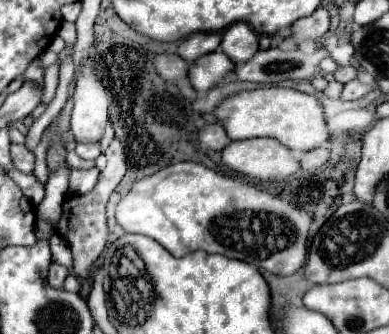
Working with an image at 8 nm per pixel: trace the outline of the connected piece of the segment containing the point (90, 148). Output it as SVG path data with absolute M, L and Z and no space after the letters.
M77 143L77 155L79 157L99 157L101 155L101 145L99 143Z

